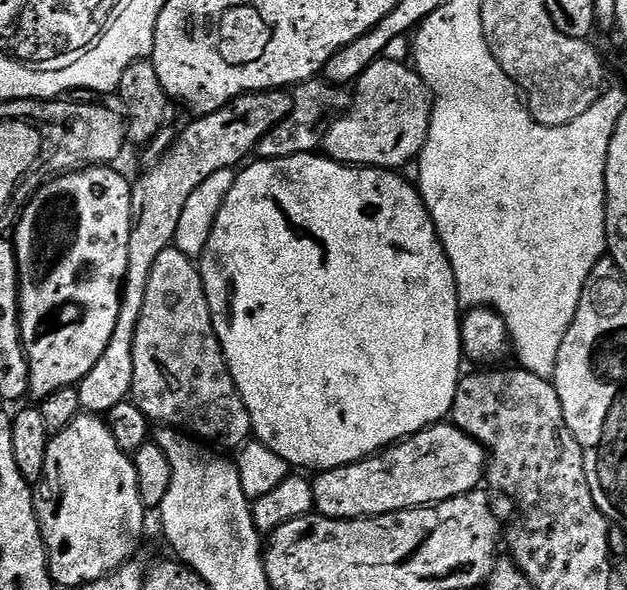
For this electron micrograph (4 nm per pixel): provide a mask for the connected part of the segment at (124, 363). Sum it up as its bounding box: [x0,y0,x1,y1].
[76,91,294,414]

